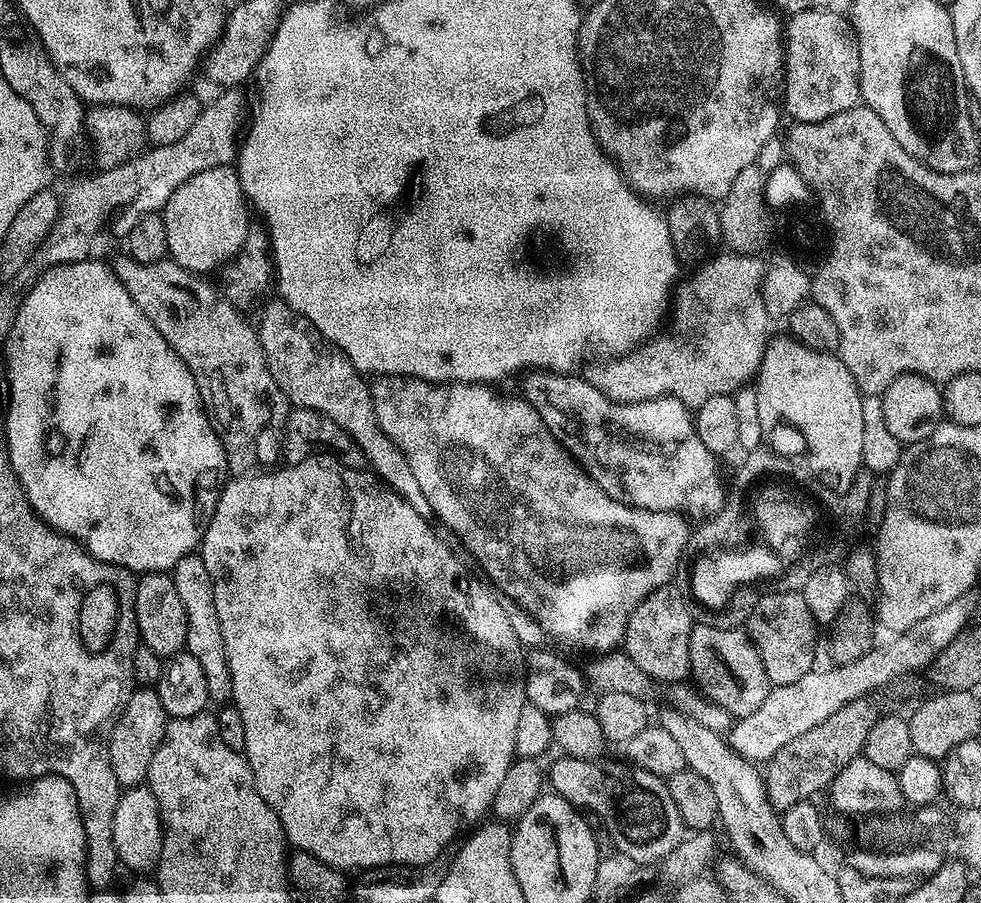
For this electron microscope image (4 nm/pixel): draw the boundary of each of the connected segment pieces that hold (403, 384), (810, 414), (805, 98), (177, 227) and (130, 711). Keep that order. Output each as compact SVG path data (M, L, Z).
M382 376L375 382L377 384L371 385L372 401L374 414L382 430L386 430L390 442L394 442L394 446L402 450L406 462L410 462L410 471L414 473L422 494L426 494L426 502L430 502L432 516L440 519L464 543L465 550L480 563L479 571L503 595L508 596L524 610L527 616L535 619L545 637L553 636L558 643L565 644L568 648L577 648L580 652L592 652L590 654L609 653L619 649L633 610L651 592L658 590L664 584L673 583L672 575L675 574L676 567L680 564L680 555L688 544L687 522L689 521L679 511L656 512L646 508L634 508L630 504L623 504L610 498L610 494L603 492L588 477L587 472L576 463L576 459L565 448L561 448L554 434L550 434L550 430L542 422L540 415L523 398L515 400L512 396L503 396L502 393L492 389L495 387L484 382L433 384L430 380L414 380L407 376Z
M783 334L769 339L764 347L764 357L760 370L754 377L756 393L754 399L758 410L757 424L760 426L767 447L784 456L803 464L807 471L815 473L823 485L827 485L837 494L851 488L857 470L863 465L862 458L862 406L865 397L860 387L854 382L854 374L846 370L839 355L831 352L819 352L802 342Z
M833 10L798 11L787 19L782 106L795 123L824 121L859 103L861 54L856 32L845 15Z
M235 167L202 170L202 174L186 178L162 209L168 256L188 272L206 274L222 260L235 257L249 243L248 212L244 187Z
M140 686L133 691L108 739L110 766L114 766L114 778L118 778L121 789L139 788L147 781L154 750L158 750L162 742L169 719L155 687Z

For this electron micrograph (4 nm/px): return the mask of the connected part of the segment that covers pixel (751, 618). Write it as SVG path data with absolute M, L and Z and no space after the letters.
M765 591L748 616L746 631L758 650L758 658L762 658L762 666L766 666L769 685L798 682L798 678L813 671L818 625L799 591Z

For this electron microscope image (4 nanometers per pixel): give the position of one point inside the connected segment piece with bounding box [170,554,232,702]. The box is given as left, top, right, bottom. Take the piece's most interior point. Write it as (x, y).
(204, 642)

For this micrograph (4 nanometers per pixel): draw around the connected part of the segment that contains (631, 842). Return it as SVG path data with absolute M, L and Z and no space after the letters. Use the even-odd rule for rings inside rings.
M561 755L546 772L551 791L566 798L578 810L589 808L610 834L617 852L629 855L638 863L655 865L671 855L685 839L686 829L670 798L665 777L650 774L635 764L604 764L600 760L583 760Z

